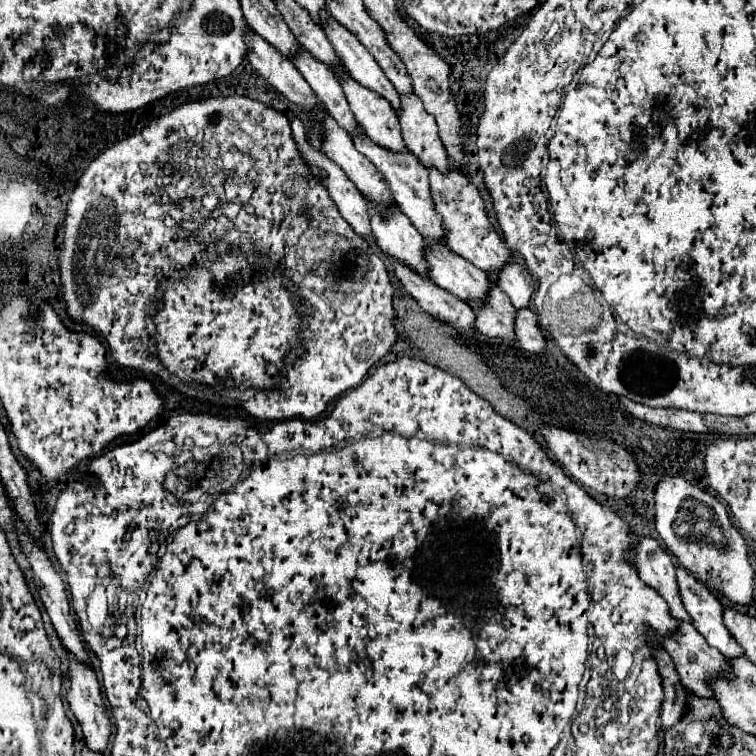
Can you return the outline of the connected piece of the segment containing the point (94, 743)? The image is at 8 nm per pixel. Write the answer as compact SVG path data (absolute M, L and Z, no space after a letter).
M65 646L63 652L67 654L69 660L69 678L71 678L71 686L67 690L69 708L83 728L87 746L103 752L111 734L111 722L105 714L97 676L91 666L77 660Z

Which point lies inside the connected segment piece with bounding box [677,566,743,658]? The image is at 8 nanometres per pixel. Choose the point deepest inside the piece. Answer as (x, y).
(702, 605)

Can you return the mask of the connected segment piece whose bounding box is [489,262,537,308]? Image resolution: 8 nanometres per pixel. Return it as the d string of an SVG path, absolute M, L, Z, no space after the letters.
M507 262L499 274L497 274L497 280L493 282L489 278L491 284L499 286L511 300L511 304L515 308L525 308L529 304L529 298L535 290L535 278L517 262Z

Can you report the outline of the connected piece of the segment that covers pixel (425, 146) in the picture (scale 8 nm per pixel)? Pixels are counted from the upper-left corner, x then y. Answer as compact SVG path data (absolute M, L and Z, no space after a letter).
M415 92L401 94L401 106L397 110L399 124L401 124L401 136L411 152L425 160L427 168L451 168L443 142L437 134L435 118L425 112L419 96Z

